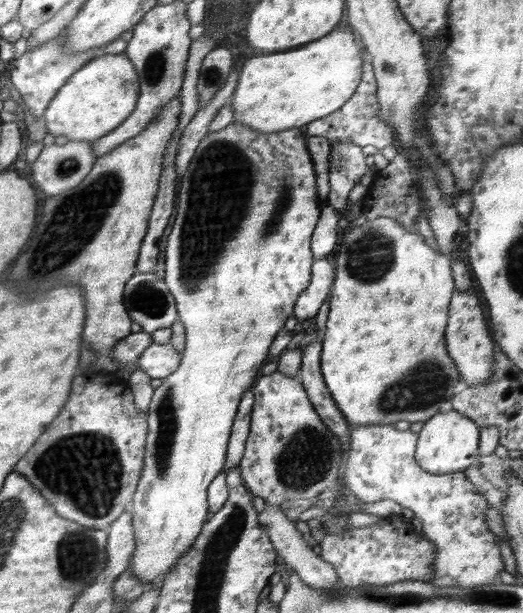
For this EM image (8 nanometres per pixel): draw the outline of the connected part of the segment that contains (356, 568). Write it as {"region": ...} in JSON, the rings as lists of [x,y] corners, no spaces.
{"region":[[[400,514],[386,515],[364,528],[351,527],[344,533],[328,533],[319,545],[319,557],[335,568],[338,581],[346,587],[364,583],[390,585],[405,580],[430,581],[436,574],[433,568],[437,558],[436,545],[430,543],[422,532],[418,534],[411,521]]]}

